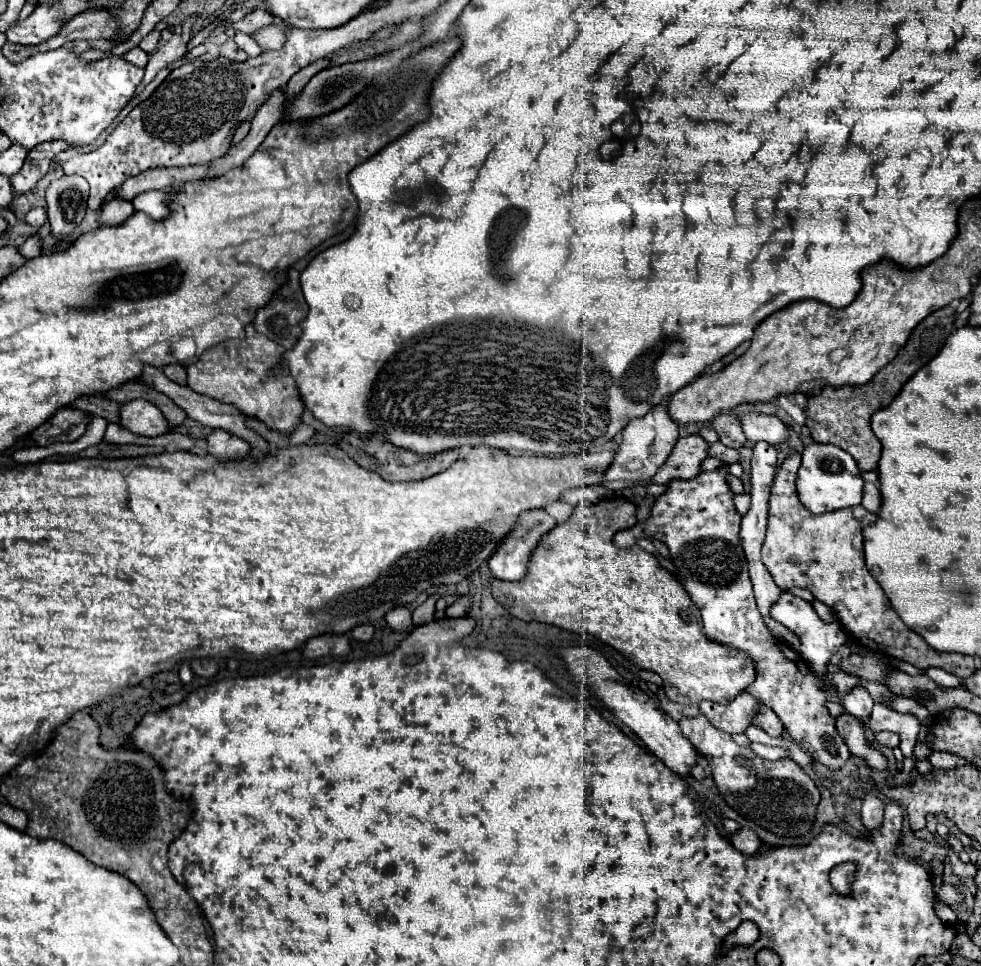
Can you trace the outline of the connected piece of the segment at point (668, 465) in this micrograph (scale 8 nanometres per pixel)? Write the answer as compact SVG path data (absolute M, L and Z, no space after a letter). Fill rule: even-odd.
M682 436L678 438L674 450L670 452L668 460L660 466L654 474L652 484L666 484L668 480L690 480L702 472L702 460L708 458L708 442L698 436Z

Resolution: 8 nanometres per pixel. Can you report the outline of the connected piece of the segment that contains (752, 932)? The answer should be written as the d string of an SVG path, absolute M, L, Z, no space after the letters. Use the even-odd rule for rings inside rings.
M744 922L734 931L734 934L724 942L724 948L732 948L736 945L752 945L758 940L758 928L754 922Z

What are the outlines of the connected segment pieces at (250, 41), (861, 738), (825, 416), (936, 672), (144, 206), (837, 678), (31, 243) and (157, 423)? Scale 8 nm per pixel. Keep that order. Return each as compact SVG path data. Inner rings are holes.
M236 32L234 42L238 44L238 48L242 48L248 56L258 56L262 52L262 48L256 44L256 40L244 32Z
M842 712L836 718L836 730L844 738L852 756L860 758L862 762L866 762L874 770L888 772L888 758L868 742L864 728L866 728L864 722L860 722L856 716L852 716L848 712Z
M944 306L936 312L932 312L928 318L924 318L910 334L906 346L898 352L898 356L884 368L880 370L880 378L870 380L864 386L840 386L840 388L822 388L816 396L808 396L808 422L806 426L810 428L810 434L816 442L824 444L834 444L844 448L848 454L854 456L856 464L860 470L876 470L878 460L880 460L880 440L874 436L870 428L870 418L874 412L882 410L888 406L894 396L902 390L902 386L912 378L922 366L926 366L946 344L948 336L952 334L954 326L954 316L956 312L950 306ZM812 420L812 424L810 424Z
M929 668L925 671L925 674L942 688L955 688L961 684L961 679L940 668Z
M186 182L182 184L174 184L166 190L148 190L142 192L140 196L136 196L136 200L132 200L132 206L136 212L144 212L146 216L150 216L154 222L160 222L164 218L170 216L170 196L178 194L182 188L186 186Z
M832 674L830 680L836 684L836 690L838 690L838 698L840 698L840 700L842 700L842 696L844 696L844 692L848 692L848 690L850 690L852 686L856 686L856 684L864 684L866 688L870 686L870 682L860 680L860 678L856 678L856 676L850 676L850 674Z
M30 236L22 246L18 246L18 252L20 252L24 258L40 256L40 250L42 250L42 242L40 242L38 236Z
M142 398L122 404L120 424L130 432L148 436L148 438L166 434L170 430L162 412L154 404L150 404L148 400L142 400Z

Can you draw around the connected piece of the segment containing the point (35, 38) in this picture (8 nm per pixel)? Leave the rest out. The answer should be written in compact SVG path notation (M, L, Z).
M40 4L26 20L14 22L6 32L6 38L14 44L40 44L60 30L54 18L52 8L44 8L44 4Z

